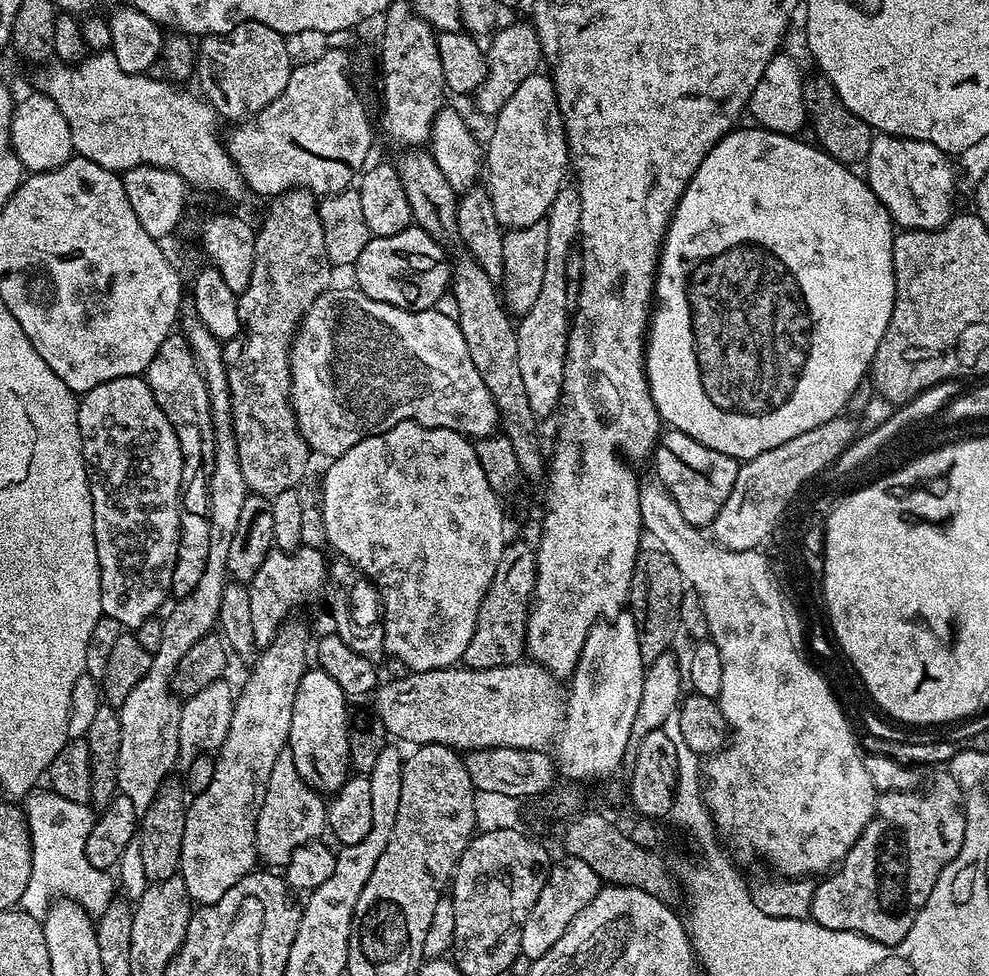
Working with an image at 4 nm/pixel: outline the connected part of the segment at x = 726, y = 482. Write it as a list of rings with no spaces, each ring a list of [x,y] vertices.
[[[668,430],[661,435],[655,449],[656,472],[659,483],[671,494],[674,502],[678,502],[678,510],[682,510],[682,518],[697,526],[711,525],[713,518],[720,513],[726,498],[730,498],[730,490],[734,486],[734,478],[738,474],[740,464],[733,456],[714,450],[712,446],[702,446],[695,436],[687,436],[685,432]]]

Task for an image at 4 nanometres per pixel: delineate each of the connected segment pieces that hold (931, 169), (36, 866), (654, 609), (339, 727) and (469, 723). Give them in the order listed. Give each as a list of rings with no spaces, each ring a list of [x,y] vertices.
[[[877,133],[871,142],[870,154],[864,161],[864,177],[874,194],[886,206],[893,223],[902,230],[936,229],[951,219],[954,209],[954,174],[948,162],[949,157],[930,142],[918,139],[894,136],[888,133]]]
[[[38,788],[25,797],[24,809],[28,817],[32,852],[30,880],[23,892],[21,909],[40,920],[53,900],[64,897],[74,899],[90,916],[100,917],[114,900],[116,882],[107,869],[91,866],[86,858],[86,838],[94,823],[91,807],[62,798],[49,789]]]
[[[661,548],[641,549],[636,556],[635,568],[632,571],[629,607],[640,632],[639,649],[642,660],[647,666],[671,649],[670,642],[677,636],[680,627],[681,602],[686,591],[684,575],[678,570],[672,556]]]
[[[318,666],[309,667],[304,673],[302,682],[298,682],[298,694],[294,694],[294,715],[290,717],[290,734],[288,735],[287,751],[292,753],[294,766],[298,766],[298,774],[302,782],[321,794],[335,794],[348,780],[350,775],[350,738],[348,737],[349,697],[344,695],[342,686],[330,678]]]
[[[535,662],[507,664],[490,670],[474,670],[463,666],[409,671],[401,680],[388,680],[377,687],[371,707],[384,724],[389,737],[405,740],[411,746],[445,744],[448,748],[534,748],[544,750],[555,741],[564,722],[565,693],[560,692],[557,677]]]

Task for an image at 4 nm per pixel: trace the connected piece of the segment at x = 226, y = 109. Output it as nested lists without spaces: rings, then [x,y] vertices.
[[[253,20],[233,23],[227,32],[218,36],[203,37],[198,44],[198,67],[194,72],[195,79],[200,79],[199,95],[223,119],[225,116],[231,122],[240,122],[255,117],[290,82],[294,59],[288,53],[288,44],[278,30]]]

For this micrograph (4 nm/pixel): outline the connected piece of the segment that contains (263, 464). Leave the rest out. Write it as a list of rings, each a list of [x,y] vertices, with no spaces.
[[[290,188],[287,192],[271,197],[269,204],[272,205],[264,221],[260,228],[258,224],[255,229],[254,274],[250,274],[250,286],[246,286],[246,290],[238,296],[240,335],[224,348],[224,358],[228,365],[234,438],[238,442],[242,478],[246,478],[249,493],[271,498],[282,494],[282,490],[296,488],[308,468],[309,446],[296,427],[286,403],[286,353],[290,348],[290,337],[306,310],[333,283],[334,269],[326,258],[326,238],[322,238],[317,197],[306,188]]]

